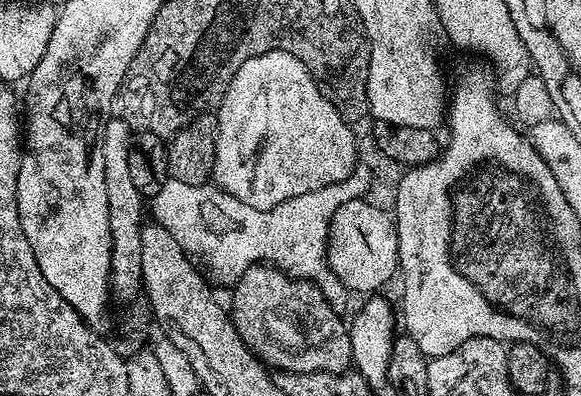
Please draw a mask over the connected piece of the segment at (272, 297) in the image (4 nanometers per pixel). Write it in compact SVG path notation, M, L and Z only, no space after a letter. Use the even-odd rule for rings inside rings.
M254 264L249 266L249 270L245 270L245 274L241 274L241 278L230 289L230 292L231 304L229 303L229 311L233 326L237 330L237 334L241 334L245 346L249 346L252 354L259 357L267 365L268 369L281 372L346 372L352 367L348 321L346 319L343 321L339 317L340 313L337 309L329 306L329 302L325 302L325 294L321 294L321 290L316 286L315 281L293 278L289 274L285 274L280 268L276 268L273 264Z

